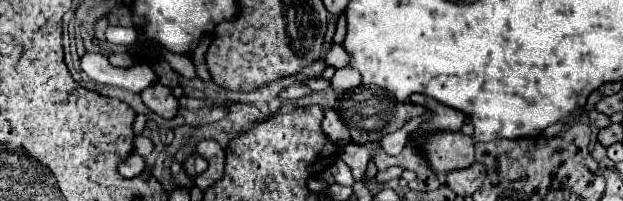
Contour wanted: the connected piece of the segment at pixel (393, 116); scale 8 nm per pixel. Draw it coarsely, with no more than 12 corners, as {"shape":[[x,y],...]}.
{"shape":[[377,86],[339,94],[355,144],[381,140],[423,114]]}

